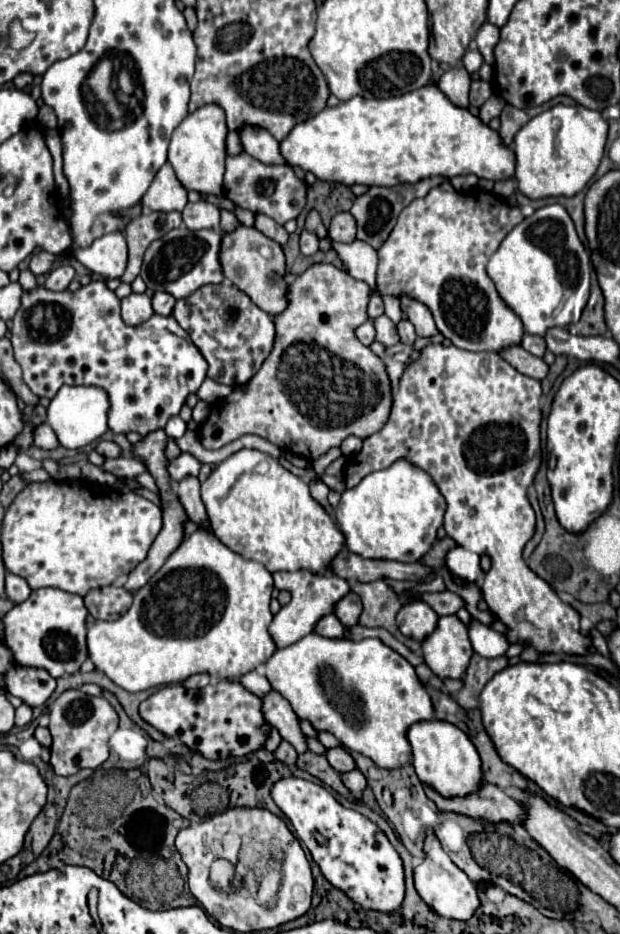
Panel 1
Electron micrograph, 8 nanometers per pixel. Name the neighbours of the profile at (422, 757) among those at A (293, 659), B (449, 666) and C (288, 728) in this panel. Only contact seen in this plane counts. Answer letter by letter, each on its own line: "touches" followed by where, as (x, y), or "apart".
A: touches (409, 729)
B: apart
C: apart

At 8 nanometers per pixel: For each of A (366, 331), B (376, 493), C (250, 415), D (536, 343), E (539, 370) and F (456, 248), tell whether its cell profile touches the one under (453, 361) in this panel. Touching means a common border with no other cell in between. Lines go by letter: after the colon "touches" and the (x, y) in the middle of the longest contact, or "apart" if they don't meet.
A: apart
B: touches (415, 466)
C: touches (384, 424)
D: apart
E: touches (515, 368)
F: touches (473, 350)

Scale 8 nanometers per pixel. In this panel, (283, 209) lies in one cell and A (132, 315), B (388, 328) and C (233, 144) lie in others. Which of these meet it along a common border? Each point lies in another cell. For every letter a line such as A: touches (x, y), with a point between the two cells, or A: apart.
A: apart
B: apart
C: touches (236, 154)

